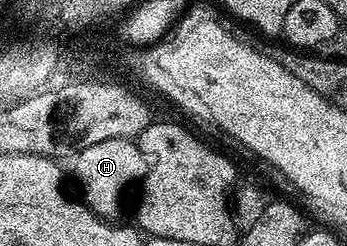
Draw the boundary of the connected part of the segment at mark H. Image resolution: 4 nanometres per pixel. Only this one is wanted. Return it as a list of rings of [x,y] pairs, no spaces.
[[[105,138],[103,142],[93,142],[84,148],[78,149],[75,156],[75,180],[79,183],[78,195],[82,203],[93,215],[99,216],[108,222],[118,221],[118,216],[123,212],[123,203],[131,192],[131,187],[136,187],[147,175],[149,161],[143,155],[138,143],[134,139]]]

